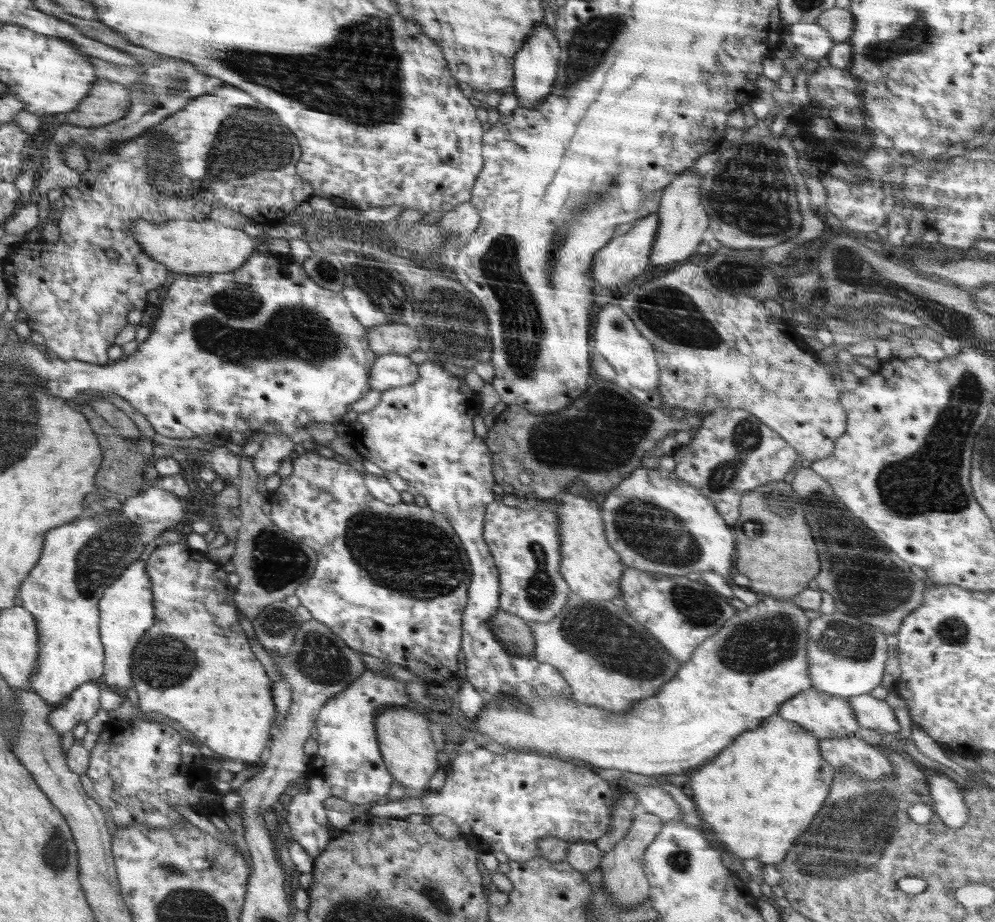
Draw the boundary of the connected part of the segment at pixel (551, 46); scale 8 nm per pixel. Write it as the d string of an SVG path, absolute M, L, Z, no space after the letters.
M540 21L534 25L532 33L523 41L523 46L519 50L513 64L513 92L517 96L519 106L533 108L550 94L552 83L556 79L561 47L551 28L544 21Z

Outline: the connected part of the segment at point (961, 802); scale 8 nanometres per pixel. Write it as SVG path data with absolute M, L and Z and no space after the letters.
M927 772L926 784L933 800L933 810L950 829L966 824L969 810L965 793L954 780L935 772Z

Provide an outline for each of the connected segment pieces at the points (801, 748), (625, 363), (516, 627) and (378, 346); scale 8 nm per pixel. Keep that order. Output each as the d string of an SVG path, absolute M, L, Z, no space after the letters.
M776 714L765 719L759 728L744 732L742 735L737 736L728 748L722 749L716 755L718 760L714 758L705 765L697 767L696 770L690 772L690 774L694 774L694 776L692 776L692 784L690 784L690 786L692 786L692 788L690 788L690 790L692 790L690 795L695 803L696 812L704 822L708 822L708 824L712 826L712 830L709 831L712 832L716 840L722 844L733 858L760 860L764 865L780 864L780 862L786 858L786 852L788 852L788 850L794 846L794 842L798 840L798 836L802 836L802 834L808 830L808 826L812 824L814 816L820 812L822 804L824 804L827 799L835 774L834 768L822 758L818 743L820 743L820 739L816 738L816 736L810 735L807 731L800 729L796 723L790 722L790 720L784 720L784 718L780 718L780 716Z
M613 300L606 304L602 302L595 324L592 351L602 355L617 374L626 376L626 380L632 387L642 390L656 389L658 379L660 379L660 368L658 368L654 354L654 346L640 334L634 323L624 314L622 308Z
M498 608L498 611L488 619L490 630L496 640L506 648L512 656L531 656L536 646L534 634L528 622L520 616Z
M404 323L381 324L367 328L370 350L376 356L386 353L398 353L409 356L419 349L420 342L414 327Z

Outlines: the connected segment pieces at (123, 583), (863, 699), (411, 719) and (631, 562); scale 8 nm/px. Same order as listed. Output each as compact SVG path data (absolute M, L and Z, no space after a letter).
M141 559L126 567L124 573L108 586L101 600L101 635L106 660L102 688L114 689L124 695L132 682L130 663L132 651L140 637L154 624L154 603L152 582Z
M870 693L847 698L856 714L858 724L864 728L885 733L896 733L901 729L897 716L884 700L870 696Z
M390 708L390 710L382 710L376 716L374 724L378 746L386 770L390 772L392 778L407 789L408 797L422 796L427 793L426 784L440 767L438 753L430 732L431 719L406 708L396 708L396 710Z
M641 466L637 470L634 470L627 478L624 478L610 494L608 494L608 498L599 499L599 505L601 507L601 516L605 527L606 538L609 545L618 553L624 566L662 575L687 575L690 574L690 572L702 573L714 568L716 572L722 574L728 584L732 582L732 580L728 578L730 568L732 568L732 556L734 556L734 535L731 526L728 526L718 515L716 508L714 508L714 504L712 504L712 500L708 500L706 496L702 496L701 493L698 493L696 488L690 487L686 482L679 480L672 471L665 470L661 467L646 469Z

